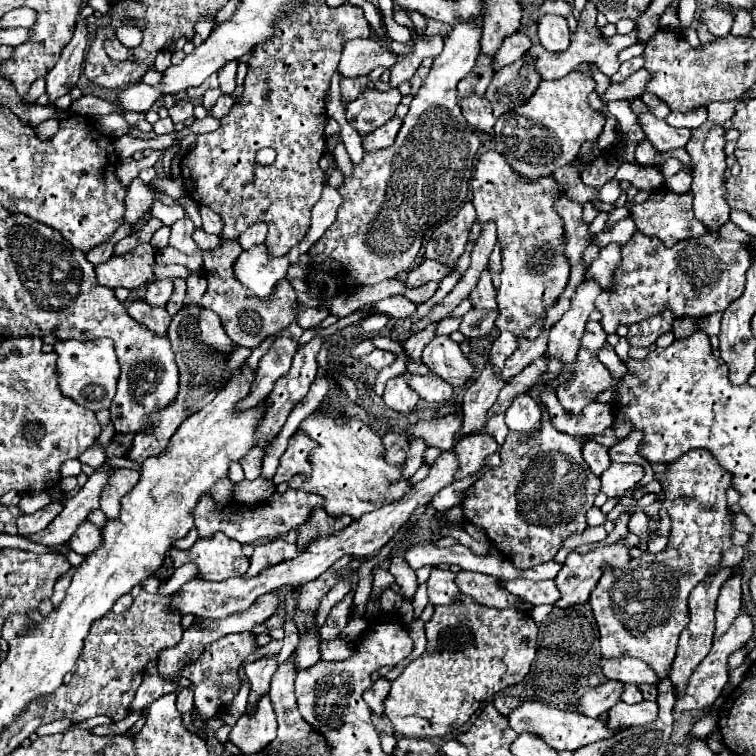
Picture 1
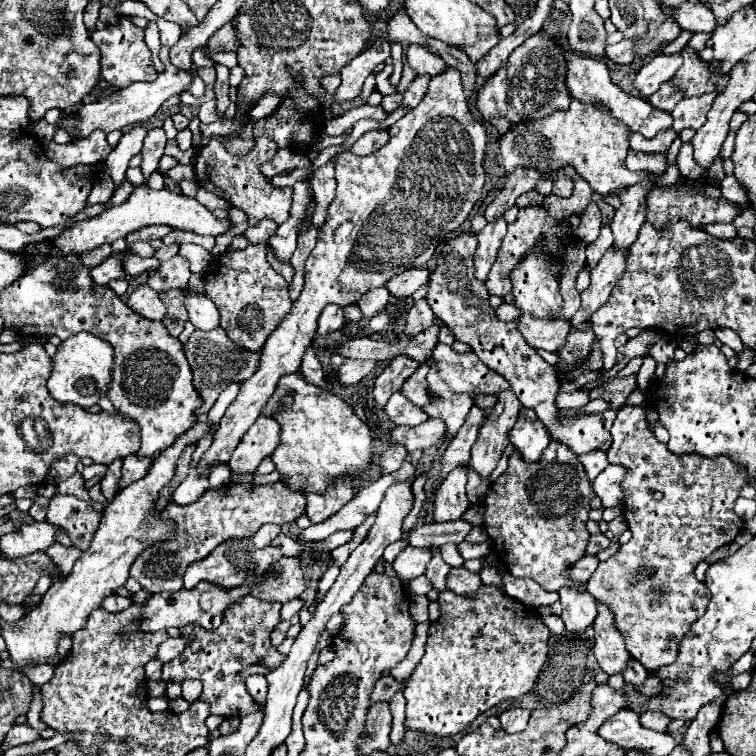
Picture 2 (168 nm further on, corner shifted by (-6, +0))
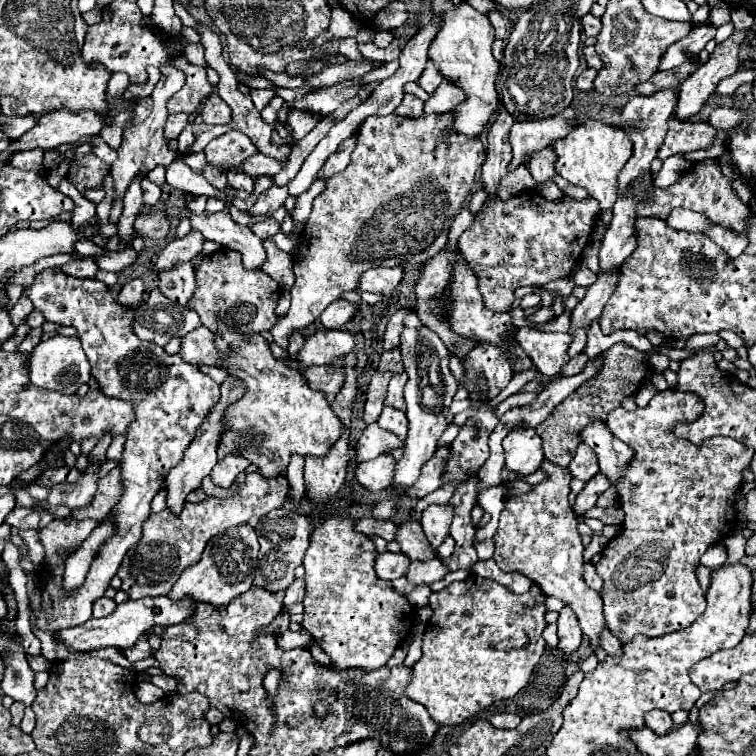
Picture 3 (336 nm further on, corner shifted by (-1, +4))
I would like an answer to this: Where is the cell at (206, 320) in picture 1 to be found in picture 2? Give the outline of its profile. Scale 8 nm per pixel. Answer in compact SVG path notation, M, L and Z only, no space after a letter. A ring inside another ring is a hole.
M185 288L185 306L189 310L189 320L197 330L213 330L219 326L219 310L215 304L203 294L189 294Z

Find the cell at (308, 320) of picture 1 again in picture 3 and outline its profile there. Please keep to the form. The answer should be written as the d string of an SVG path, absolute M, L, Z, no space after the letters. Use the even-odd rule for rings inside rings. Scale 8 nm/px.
M336 300L332 302L320 316L320 322L324 328L332 330L332 328L340 328L344 326L348 320L352 320L352 316L356 314L356 306L346 302L346 300Z

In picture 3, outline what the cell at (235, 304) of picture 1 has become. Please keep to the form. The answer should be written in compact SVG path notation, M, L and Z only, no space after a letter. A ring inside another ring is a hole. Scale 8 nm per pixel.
M218 250L202 260L196 268L196 290L190 298L188 308L194 310L202 324L210 330L216 328L216 320L224 320L230 328L238 332L264 332L276 324L274 308L280 300L280 286L262 270L244 270L242 258L234 250Z

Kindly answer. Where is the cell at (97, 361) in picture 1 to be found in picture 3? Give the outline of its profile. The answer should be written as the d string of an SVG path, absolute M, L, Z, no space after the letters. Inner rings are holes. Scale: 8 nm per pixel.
M54 334L46 340L42 340L26 358L28 374L34 386L46 388L46 390L58 390L62 394L74 394L82 384L90 380L90 364L86 360L86 354L82 350L82 344L78 338L68 338Z

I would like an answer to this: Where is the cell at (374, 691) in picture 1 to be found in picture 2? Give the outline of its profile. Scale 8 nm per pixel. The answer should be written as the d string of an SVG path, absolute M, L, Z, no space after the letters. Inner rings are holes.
M373 702L367 714L367 738L359 740L361 754L387 750L391 744L389 740L391 724L393 724L393 716L389 710L389 702Z

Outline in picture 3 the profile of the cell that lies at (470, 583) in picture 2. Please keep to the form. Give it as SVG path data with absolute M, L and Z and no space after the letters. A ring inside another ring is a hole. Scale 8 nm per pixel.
M432 558L426 562L410 562L406 570L406 578L412 584L432 584L442 580L448 574L448 568L442 564L440 558Z

